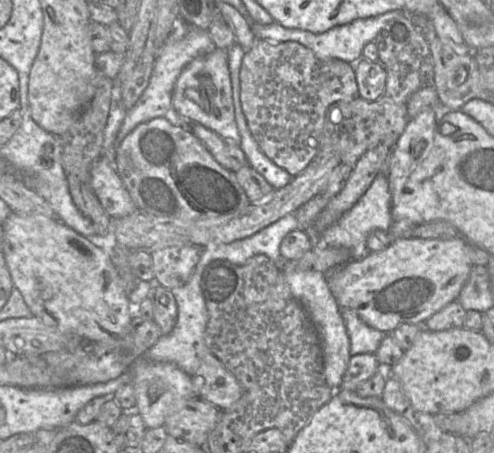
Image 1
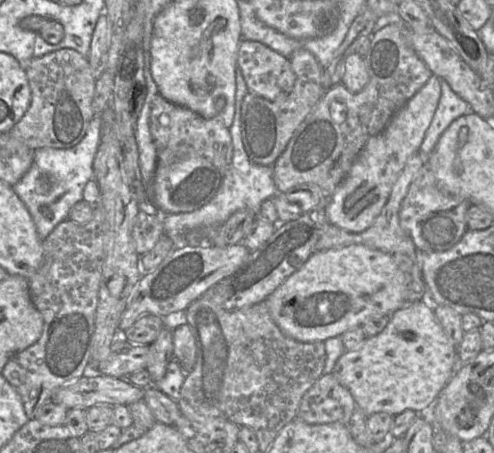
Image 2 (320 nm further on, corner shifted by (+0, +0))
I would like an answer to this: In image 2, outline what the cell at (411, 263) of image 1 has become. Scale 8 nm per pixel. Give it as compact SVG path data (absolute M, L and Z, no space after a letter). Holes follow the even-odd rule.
M348 245L338 248L331 248L320 252L314 252L300 269L290 275L275 291L265 300L267 302L273 321L288 337L300 342L325 341L331 337L339 337L344 332L354 328L361 327L365 322L372 318L381 316L390 316L393 312L406 305L404 300L405 273L399 268L394 257L380 250L371 249L363 245Z

